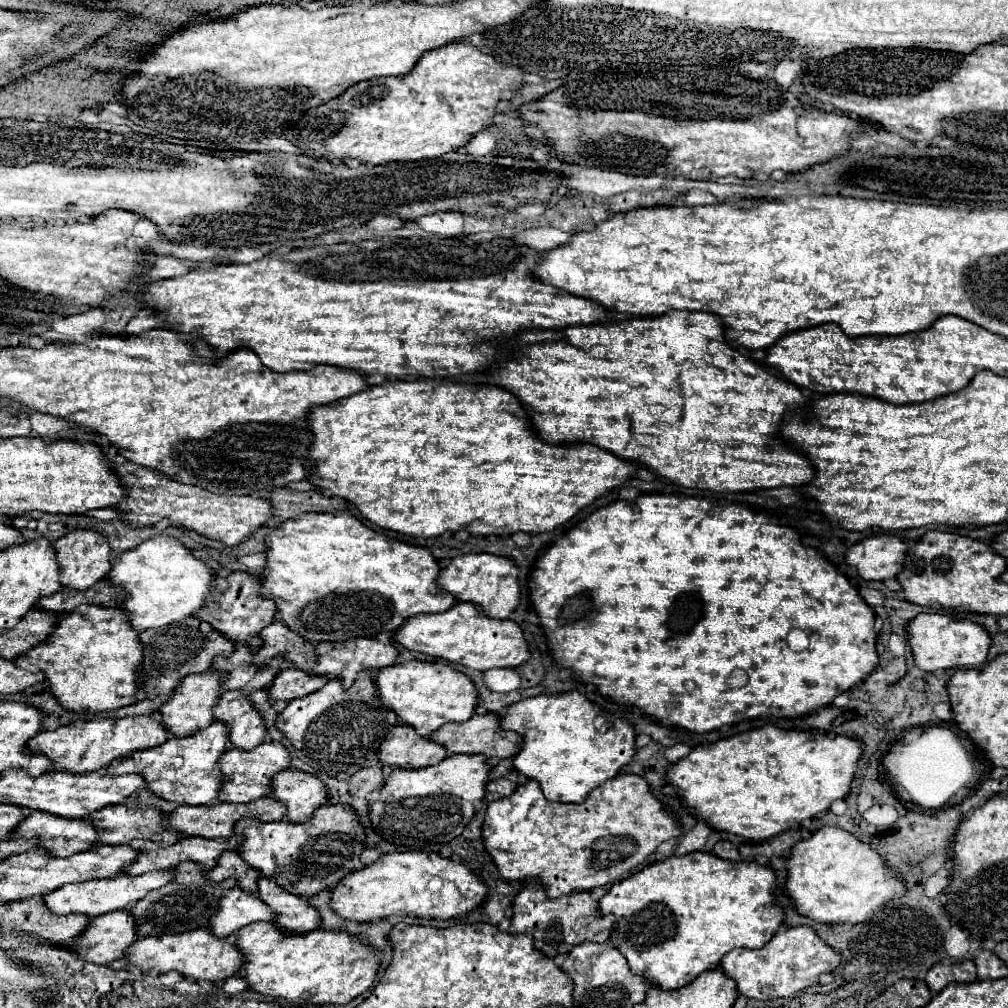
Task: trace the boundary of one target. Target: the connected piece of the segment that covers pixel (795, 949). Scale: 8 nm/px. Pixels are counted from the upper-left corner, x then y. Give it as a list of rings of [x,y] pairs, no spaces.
[[[808,927],[780,929],[776,937],[762,949],[732,949],[722,957],[720,969],[738,983],[738,993],[750,999],[778,999],[790,997],[816,985],[820,975],[832,973],[842,961],[842,953],[820,939],[820,935]]]

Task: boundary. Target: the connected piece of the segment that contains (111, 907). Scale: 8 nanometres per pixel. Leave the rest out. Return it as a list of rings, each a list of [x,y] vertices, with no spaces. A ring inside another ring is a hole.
[[[150,871],[144,875],[118,875],[112,879],[92,879],[92,881],[82,881],[82,883],[70,883],[64,885],[48,895],[44,895],[46,905],[56,913],[56,915],[68,915],[68,913],[84,913],[88,917],[104,915],[110,911],[120,911],[120,909],[130,909],[134,903],[138,903],[148,891],[164,887],[172,879],[174,871]]]

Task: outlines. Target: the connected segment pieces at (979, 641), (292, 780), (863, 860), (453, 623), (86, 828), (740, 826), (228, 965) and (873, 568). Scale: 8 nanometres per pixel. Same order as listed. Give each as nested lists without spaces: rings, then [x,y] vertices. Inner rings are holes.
[[[946,613],[916,615],[908,623],[908,637],[916,665],[928,673],[952,667],[982,667],[988,663],[988,651],[992,645],[992,637],[984,625]]]
[[[280,771],[280,775],[272,779],[272,787],[274,791],[270,797],[282,801],[288,807],[284,819],[292,823],[308,821],[318,807],[328,803],[328,787],[324,781],[306,771]]]
[[[822,827],[810,839],[794,845],[788,855],[788,881],[786,893],[792,897],[798,913],[818,921],[818,923],[862,923],[876,911],[884,909],[888,901],[904,897],[908,891],[904,875],[898,869],[888,867],[888,863],[874,851],[868,843],[856,839],[840,827]]]
[[[456,603],[444,613],[412,617],[396,631],[394,639],[412,651],[478,671],[488,671],[492,667],[518,667],[530,659],[530,645],[522,627],[510,619],[488,619],[488,615],[484,615],[484,611],[480,611],[474,603]]]
[[[32,811],[14,831],[12,837],[38,837],[40,847],[48,847],[52,853],[66,857],[88,847],[96,847],[100,831],[88,823],[88,819],[60,819],[58,815],[46,815],[44,811]]]
[[[764,725],[754,728],[752,731],[728,737],[728,739],[720,739],[720,741],[704,745],[704,747],[694,747],[684,759],[680,759],[676,765],[670,767],[666,779],[668,779],[668,783],[672,783],[672,785],[676,785],[680,789],[678,795],[682,797],[682,803],[686,807],[694,809],[694,815],[704,819],[714,829],[728,831],[728,833],[734,833],[734,835],[740,835],[740,837],[752,839],[752,841],[764,841],[764,839],[774,837],[774,835],[778,835],[782,831],[798,827],[798,823],[802,823],[806,819],[812,819],[814,815],[826,813],[830,809],[832,801],[846,799],[850,789],[852,789],[852,781],[856,779],[856,769],[858,769],[858,761],[860,761],[862,753],[864,753],[864,743],[860,739],[854,739],[854,737],[844,737],[844,735],[834,735],[834,737],[832,735],[820,735],[820,737],[814,737],[814,733],[806,733],[806,731],[784,731],[784,729],[778,729],[775,725]]]
[[[198,927],[184,933],[168,933],[160,937],[144,937],[138,939],[132,945],[132,951],[128,951],[130,965],[136,965],[142,971],[156,969],[160,973],[166,971],[180,971],[184,977],[196,979],[196,981],[226,981],[228,977],[236,975],[244,963],[242,951],[238,951],[236,943],[232,943],[226,937],[214,935],[208,927]]]
[[[884,533],[852,545],[846,553],[846,561],[858,569],[862,579],[886,581],[902,571],[908,549],[910,547],[904,539]]]

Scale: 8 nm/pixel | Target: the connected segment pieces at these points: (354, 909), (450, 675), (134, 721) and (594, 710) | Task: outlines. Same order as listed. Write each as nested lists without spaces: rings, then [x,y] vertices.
[[[396,851],[382,855],[376,863],[346,875],[332,893],[332,909],[342,915],[344,919],[352,921],[376,921],[380,917],[390,915],[410,915],[416,913],[420,917],[434,917],[434,919],[452,919],[458,915],[470,913],[474,907],[484,903],[488,893],[486,883],[480,875],[476,875],[472,869],[468,869],[466,863],[454,861],[448,857],[442,857],[440,853],[424,853],[424,851]]]
[[[406,661],[378,671],[376,679],[382,701],[396,711],[402,723],[412,725],[422,737],[432,735],[438,727],[450,721],[468,721],[474,715],[478,701],[476,685],[462,671],[456,671],[442,661]]]
[[[136,715],[136,717],[122,717],[122,719],[88,719],[76,721],[54,731],[40,731],[28,743],[32,751],[40,751],[50,755],[52,765],[56,771],[72,771],[72,773],[90,773],[108,767],[114,759],[126,757],[136,749],[156,747],[166,743],[172,733],[164,727],[162,721],[156,721],[152,715]]]
[[[566,691],[556,695],[538,695],[532,699],[522,699],[508,707],[508,713],[502,717],[502,725],[524,735],[524,745],[514,757],[516,771],[524,773],[530,779],[538,779],[544,795],[550,801],[562,803],[584,803],[588,793],[602,783],[614,779],[624,765],[628,765],[636,755],[636,729],[630,721],[614,715],[604,715],[602,709],[588,701],[578,691]]]

